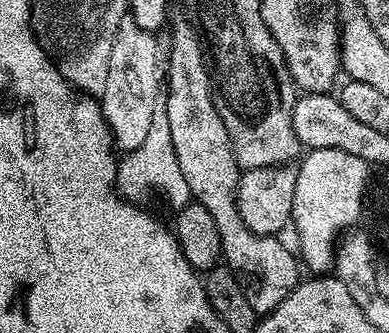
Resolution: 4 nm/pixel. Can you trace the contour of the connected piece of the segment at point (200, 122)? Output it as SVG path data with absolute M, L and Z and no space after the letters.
M177 17L173 21L173 34L169 37L167 94L163 99L163 115L167 119L167 125L171 131L171 141L175 143L175 155L179 159L180 169L183 170L183 179L187 179L187 187L191 187L193 201L207 207L208 214L215 219L219 238L222 240L224 264L237 273L243 291L247 295L247 300L251 303L254 311L258 315L264 315L275 311L275 307L279 307L279 303L283 303L283 299L287 299L287 295L291 295L291 291L299 283L299 276L297 277L299 261L292 248L290 248L291 250L284 249L277 242L276 236L268 237L251 231L239 215L237 188L241 182L243 170L235 159L231 135L227 135L227 127L223 127L223 118L219 116L219 111L215 107L213 78L207 64L207 50L203 44L203 38L198 26L190 18L189 21L185 17Z

